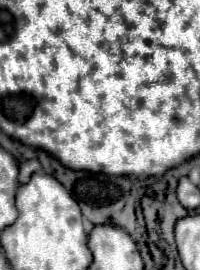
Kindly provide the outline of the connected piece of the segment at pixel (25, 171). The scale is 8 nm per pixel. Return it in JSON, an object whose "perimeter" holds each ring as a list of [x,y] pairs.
{"perimeter":[[[30,159],[30,161],[20,163],[20,175],[18,175],[18,181],[20,181],[20,183],[28,183],[28,179],[32,177],[32,173],[36,173],[36,171],[40,171],[38,159]]]}

